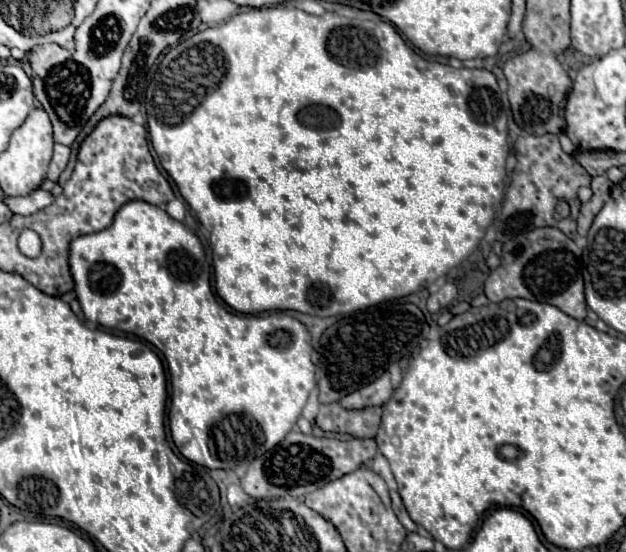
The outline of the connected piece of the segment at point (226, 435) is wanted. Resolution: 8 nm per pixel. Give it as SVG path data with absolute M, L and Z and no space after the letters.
M128 201L116 213L114 223L110 227L106 227L98 233L82 235L70 243L70 271L72 271L74 283L76 283L76 297L82 305L82 311L88 321L98 323L102 327L120 329L124 333L134 333L136 337L150 341L154 347L158 347L164 353L164 357L168 361L168 369L170 369L170 379L172 379L172 405L170 405L170 413L168 413L170 433L172 433L172 439L174 439L178 451L186 459L198 463L202 467L208 467L208 469L234 469L238 465L254 461L254 457L260 457L262 453L276 447L288 435L288 431L296 425L310 391L316 387L314 365L310 361L312 343L310 343L310 333L308 333L306 325L300 323L298 319L294 319L286 311L270 311L256 315L242 314L228 311L222 303L218 303L218 299L214 297L214 293L210 289L210 267L206 263L206 255L204 255L200 239L192 231L188 231L180 221L172 219L162 207L150 205L146 201Z

